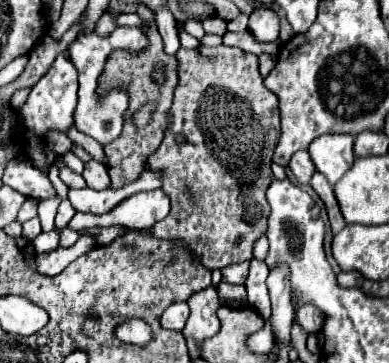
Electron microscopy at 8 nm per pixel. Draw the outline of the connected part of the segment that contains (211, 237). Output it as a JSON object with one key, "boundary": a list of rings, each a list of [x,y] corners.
{"boundary":[[[200,45],[196,49],[178,49],[176,57],[178,57],[180,83],[178,83],[178,87],[174,91],[174,105],[170,109],[170,129],[166,129],[166,137],[164,137],[162,145],[158,147],[158,153],[154,153],[154,157],[150,157],[150,167],[148,167],[148,169],[162,169],[164,171],[164,185],[162,185],[162,189],[170,197],[172,209],[170,209],[168,217],[158,221],[148,231],[154,237],[160,237],[160,239],[182,239],[190,247],[190,251],[204,263],[204,266],[212,271],[213,269],[222,269],[223,266],[232,265],[232,263],[250,261],[254,243],[260,239],[260,235],[266,235],[268,215],[270,215],[270,205],[266,201],[266,189],[272,183],[270,161],[272,161],[274,147],[276,147],[276,143],[280,139],[278,97],[270,89],[266,89],[266,85],[264,85],[264,81],[262,81],[262,77],[258,73],[258,57],[252,55],[252,53],[246,53],[242,49],[226,47],[226,45],[218,45],[218,47],[202,47]]]}

